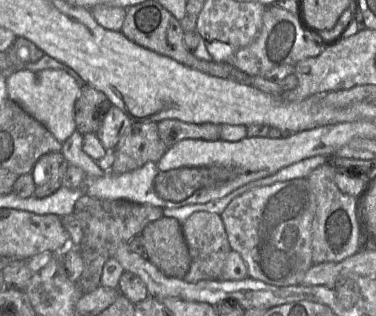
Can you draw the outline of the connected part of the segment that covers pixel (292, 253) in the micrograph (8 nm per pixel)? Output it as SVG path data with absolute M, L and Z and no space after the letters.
M298 178L284 182L277 182L272 185L253 188L240 196L234 198L225 210L220 214L225 226L228 240L232 250L238 252L245 261L248 269L248 276L277 286L293 286L302 283L306 272L314 265L312 261L312 229L313 219L316 210L316 201L310 189L307 178Z

